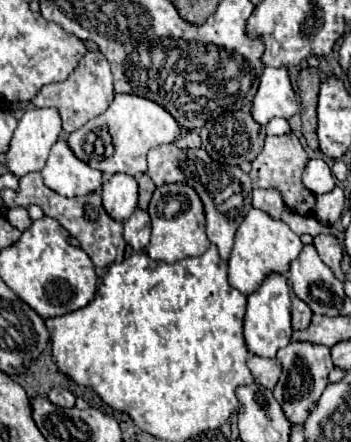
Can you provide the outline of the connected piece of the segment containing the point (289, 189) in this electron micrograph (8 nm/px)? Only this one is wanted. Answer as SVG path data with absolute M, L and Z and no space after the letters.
M295 132L285 134L285 136L267 136L265 148L261 154L251 162L251 171L249 173L251 182L255 188L277 188L283 196L285 206L301 216L313 216L315 208L315 194L303 186L301 180L305 166L307 166L307 154L295 136Z

